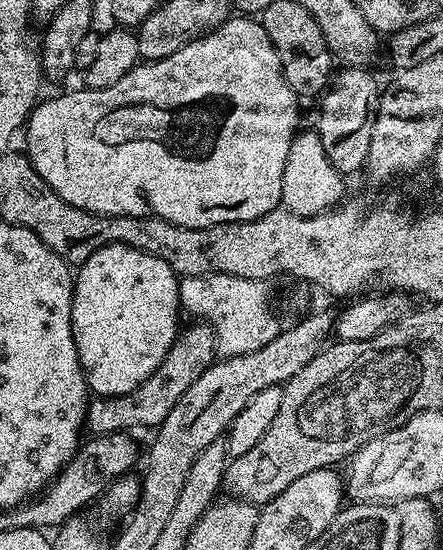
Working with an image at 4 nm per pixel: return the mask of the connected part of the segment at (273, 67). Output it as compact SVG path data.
M229 17L220 26L200 35L194 41L182 45L178 53L151 61L141 61L114 85L106 89L85 86L84 91L68 91L65 95L56 95L53 99L45 98L32 108L26 124L28 131L28 160L34 169L70 205L78 209L92 211L96 215L156 215L159 219L170 221L179 227L213 227L219 223L245 223L254 221L266 213L281 206L282 173L286 169L286 157L290 153L292 136L297 134L296 103L298 97L290 89L282 73L278 53L272 44L272 38L266 33L263 22L252 17Z

